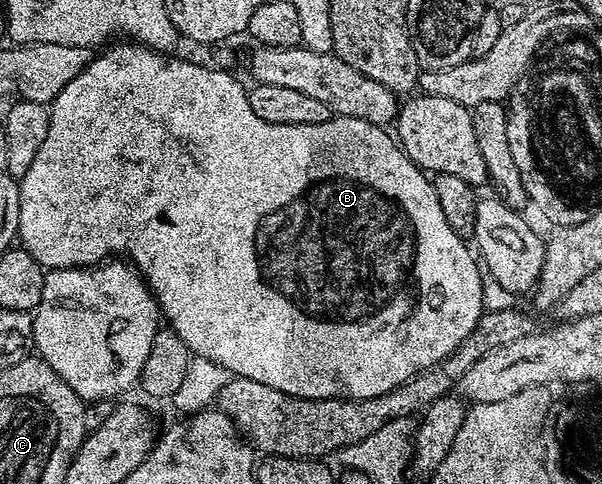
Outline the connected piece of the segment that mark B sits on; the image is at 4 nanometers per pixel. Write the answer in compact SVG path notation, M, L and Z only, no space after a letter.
M115 42L107 47L102 49L104 52L100 56L98 53L91 59L89 66L81 74L77 74L77 78L73 78L73 82L69 82L69 86L65 86L65 90L61 90L61 94L57 94L57 98L51 101L49 105L51 114L49 134L45 134L45 143L42 144L41 150L37 150L37 158L33 158L33 166L29 166L29 170L19 180L19 234L17 240L29 254L33 254L33 258L37 258L37 262L42 268L45 270L90 268L96 264L104 263L108 258L126 257L134 267L139 269L140 276L154 294L162 319L175 331L177 338L181 338L181 342L185 342L185 346L190 350L192 356L201 356L217 362L232 377L253 378L253 382L265 382L265 386L273 386L273 390L281 390L285 394L293 394L297 398L309 398L310 400L377 398L389 390L401 387L402 384L413 379L417 373L425 372L435 364L440 364L463 345L465 338L469 338L469 334L475 329L485 311L480 265L477 263L468 241L460 240L458 234L453 230L453 226L449 226L449 221L441 211L441 202L437 202L435 185L429 179L428 173L417 167L406 156L403 149L399 147L396 137L386 127L361 122L361 118L349 118L348 116L335 116L313 126L265 122L265 118L257 118L257 114L253 114L247 97L248 89L243 88L242 82L237 77L230 76L232 74L230 71L218 66L206 68L205 65L194 64L191 60L178 60L175 54L154 52L153 49L138 42Z

